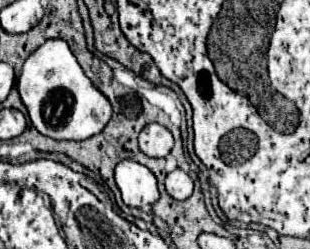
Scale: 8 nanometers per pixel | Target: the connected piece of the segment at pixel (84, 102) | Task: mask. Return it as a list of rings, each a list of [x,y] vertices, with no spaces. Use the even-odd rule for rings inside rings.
[[[47,39],[25,59],[17,89],[33,127],[51,139],[89,139],[105,129],[113,113],[109,99],[85,75],[65,39]]]

